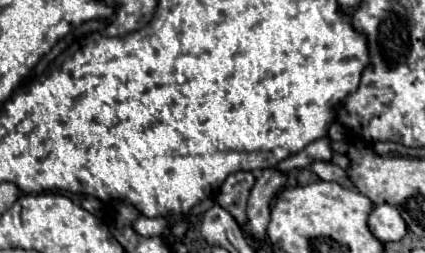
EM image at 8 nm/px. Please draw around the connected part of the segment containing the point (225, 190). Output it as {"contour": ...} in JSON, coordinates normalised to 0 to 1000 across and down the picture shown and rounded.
{"contour":[[[562,676],[539,692],[515,747],[511,802],[529,818],[558,866],[558,881],[576,881],[576,810],[581,810],[581,779],[595,723],[600,723],[595,684]]]}

